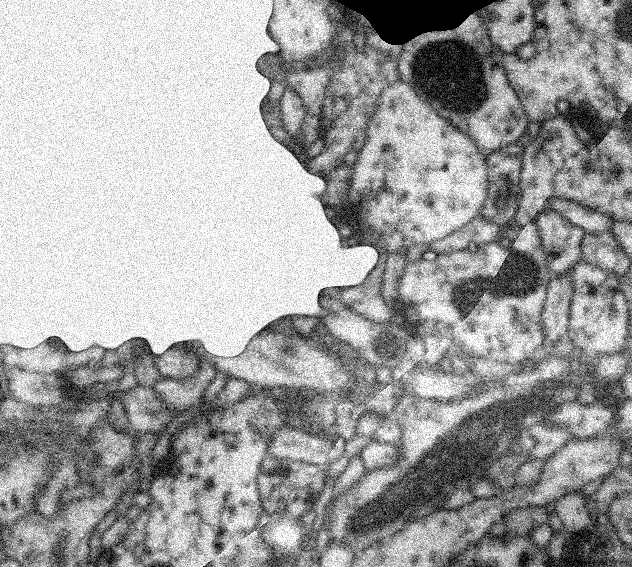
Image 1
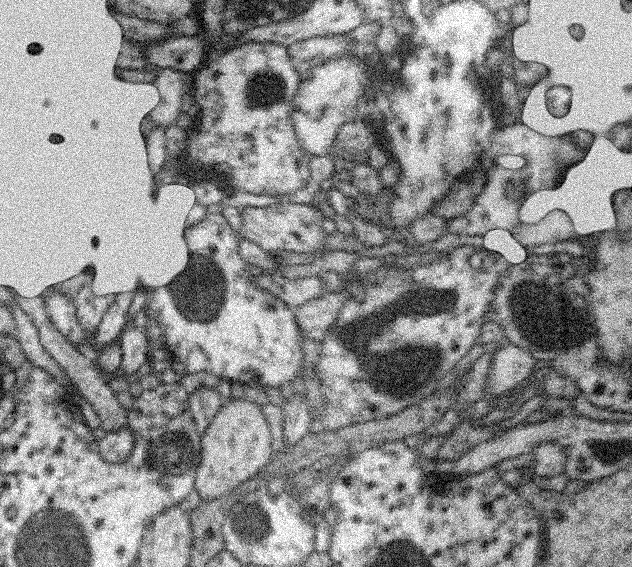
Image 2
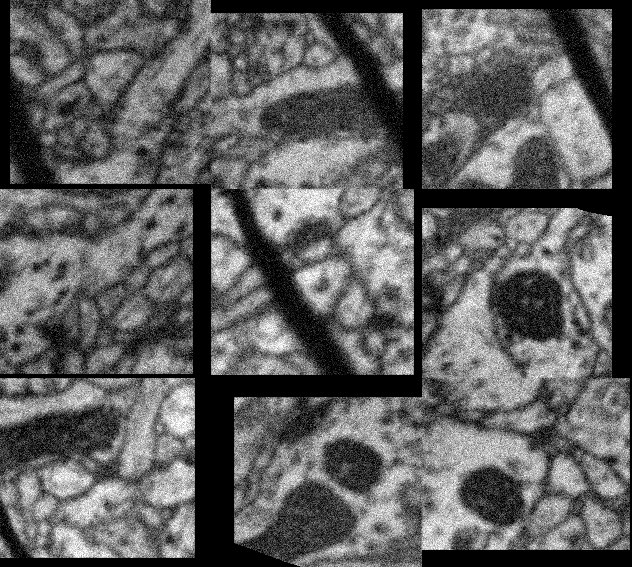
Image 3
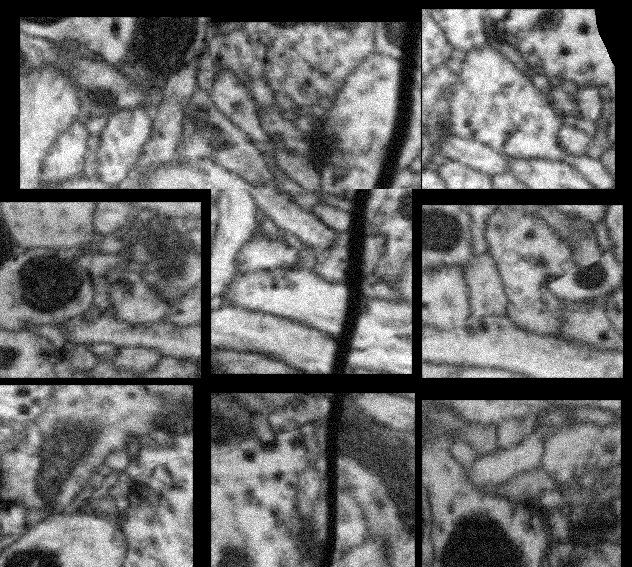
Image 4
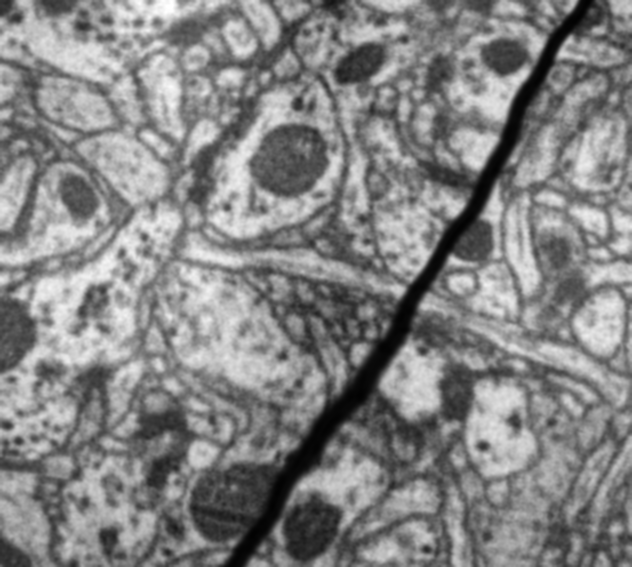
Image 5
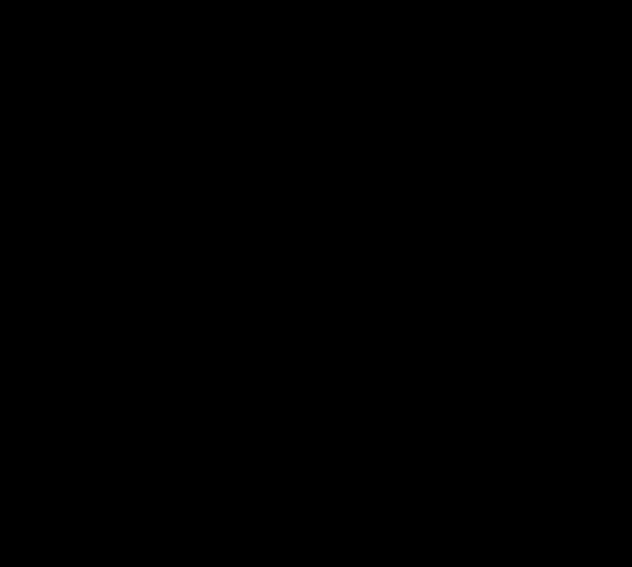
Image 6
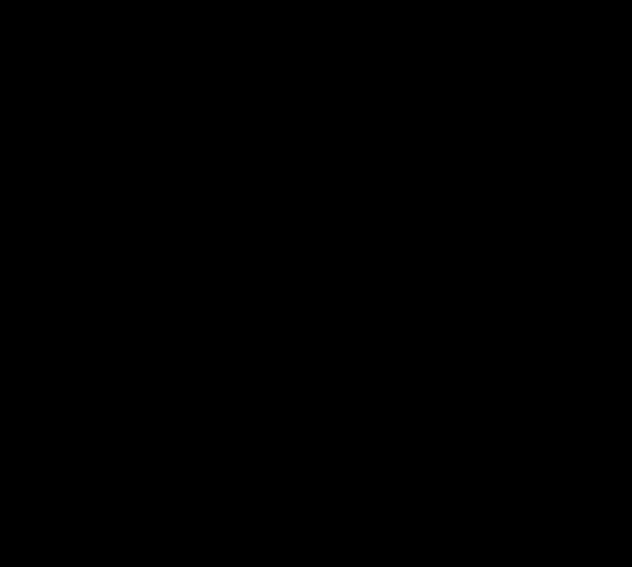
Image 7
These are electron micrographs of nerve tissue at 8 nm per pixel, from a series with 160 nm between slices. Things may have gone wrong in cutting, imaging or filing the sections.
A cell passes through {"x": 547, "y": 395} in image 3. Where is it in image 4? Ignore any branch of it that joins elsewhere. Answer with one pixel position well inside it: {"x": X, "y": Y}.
{"x": 433, "y": 91}

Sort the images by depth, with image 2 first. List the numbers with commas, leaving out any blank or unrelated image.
2, 5, 3, 1, 4

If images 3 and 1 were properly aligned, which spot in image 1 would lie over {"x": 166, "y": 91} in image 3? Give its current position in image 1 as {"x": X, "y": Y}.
{"x": 287, "y": 141}

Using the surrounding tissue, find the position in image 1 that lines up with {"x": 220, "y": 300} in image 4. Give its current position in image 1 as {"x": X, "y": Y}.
{"x": 237, "y": 370}

